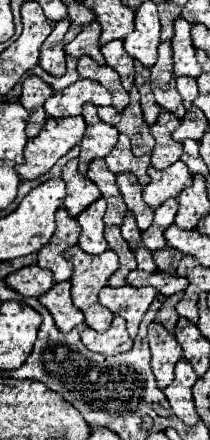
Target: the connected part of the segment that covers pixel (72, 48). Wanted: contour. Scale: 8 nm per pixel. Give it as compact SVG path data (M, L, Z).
M93 20L87 26L83 26L81 32L77 34L77 38L65 46L65 52L73 58L91 56L99 66L105 66L103 54L99 50L99 36L101 36L101 24L97 24L97 20Z

